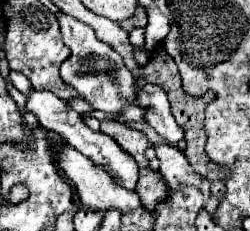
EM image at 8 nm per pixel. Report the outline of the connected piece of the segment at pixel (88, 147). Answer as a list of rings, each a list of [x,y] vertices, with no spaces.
[[[30,89],[26,93],[26,111],[36,115],[38,123],[44,129],[60,133],[74,149],[78,149],[90,161],[96,161],[96,165],[100,165],[120,187],[124,187],[124,189],[134,189],[136,187],[136,181],[138,181],[136,161],[132,161],[132,157],[128,157],[128,153],[124,153],[124,149],[120,149],[120,145],[116,145],[116,141],[112,141],[112,137],[108,137],[104,133],[94,133],[84,123],[82,115],[76,113],[74,109],[70,109],[62,99],[54,97],[50,91],[44,91],[44,89]]]

